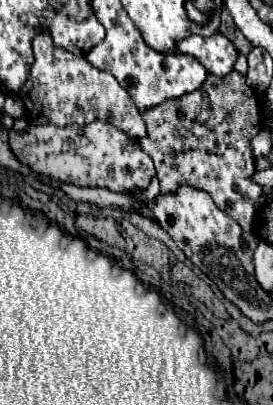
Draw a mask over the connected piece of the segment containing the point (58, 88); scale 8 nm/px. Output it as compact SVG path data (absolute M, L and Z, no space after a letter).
M42 31L32 42L34 62L28 73L28 81L20 89L18 97L24 103L28 121L32 125L86 125L96 119L112 123L116 129L124 131L132 139L140 139L146 135L146 127L142 121L140 111L136 109L132 97L112 73L100 71L92 67L84 57L78 57L74 53L68 53L64 49L54 47L54 43L48 32Z

